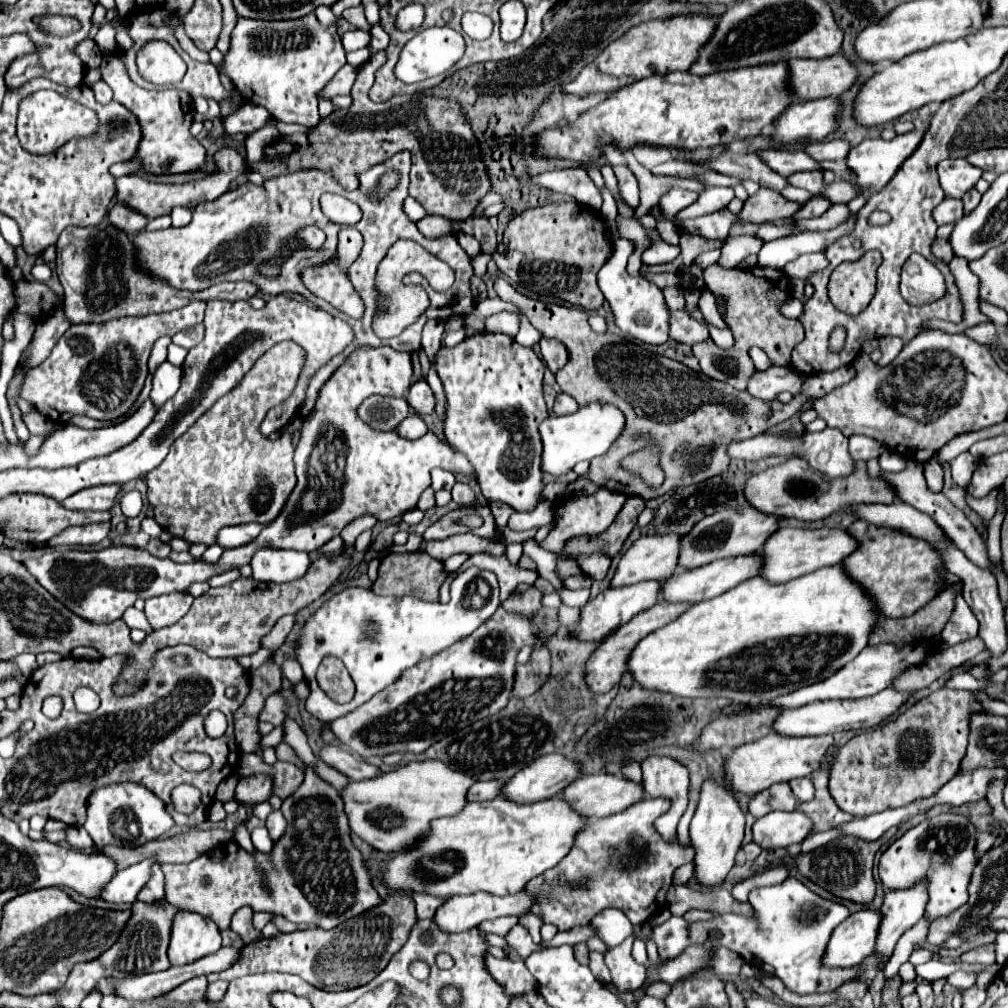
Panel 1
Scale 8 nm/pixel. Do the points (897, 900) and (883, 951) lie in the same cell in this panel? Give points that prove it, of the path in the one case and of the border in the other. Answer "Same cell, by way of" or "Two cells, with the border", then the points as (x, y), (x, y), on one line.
Same cell, by way of (890, 926)

